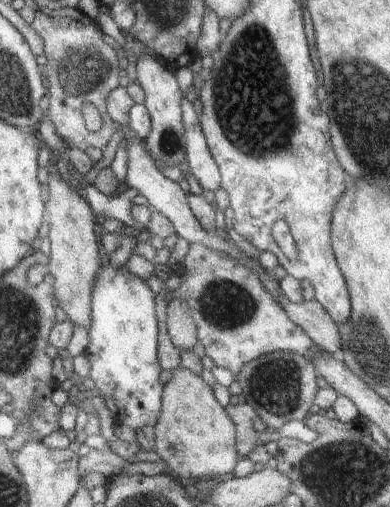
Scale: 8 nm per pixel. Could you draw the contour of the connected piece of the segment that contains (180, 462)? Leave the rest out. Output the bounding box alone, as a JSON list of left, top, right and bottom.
[153,366,237,483]

